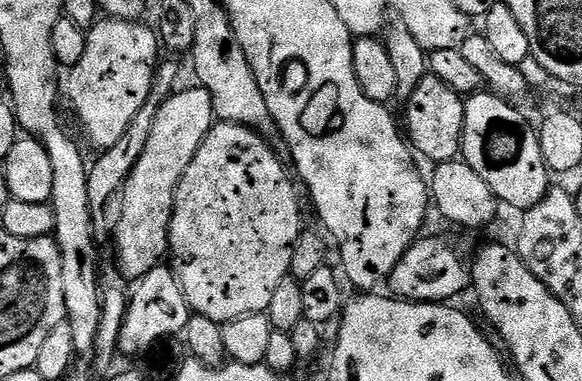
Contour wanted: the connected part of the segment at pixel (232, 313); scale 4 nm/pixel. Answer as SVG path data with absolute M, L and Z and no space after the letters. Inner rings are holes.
M213 123L212 129L208 131L208 137L204 139L202 146L198 146L198 154L194 154L190 166L186 166L186 174L182 174L182 182L176 191L172 221L168 227L168 247L170 249L170 260L173 260L171 263L174 265L176 276L180 279L180 285L189 308L195 315L205 316L221 326L250 314L267 313L270 298L274 295L274 290L278 290L278 282L289 279L292 270L294 242L298 242L302 231L300 200L296 197L297 185L294 183L289 169L286 164L286 169L284 169L283 162L276 157L275 150L268 144L271 143L252 128L247 128L241 124Z

